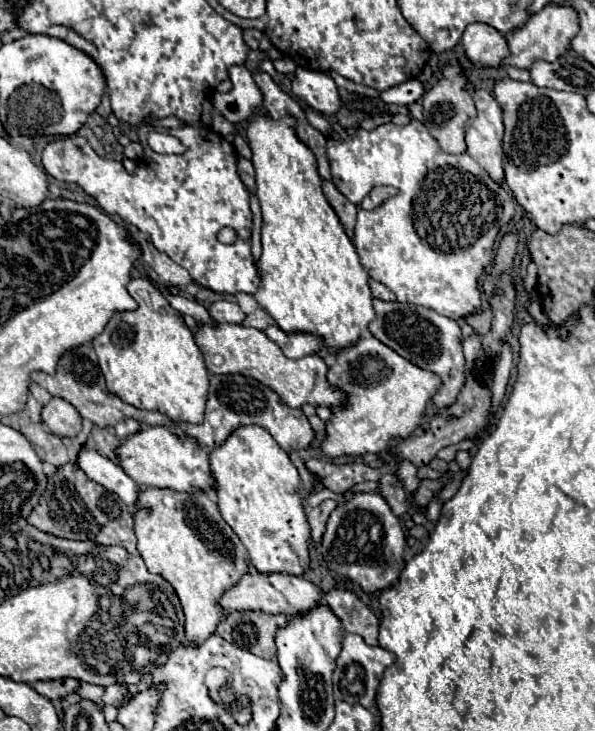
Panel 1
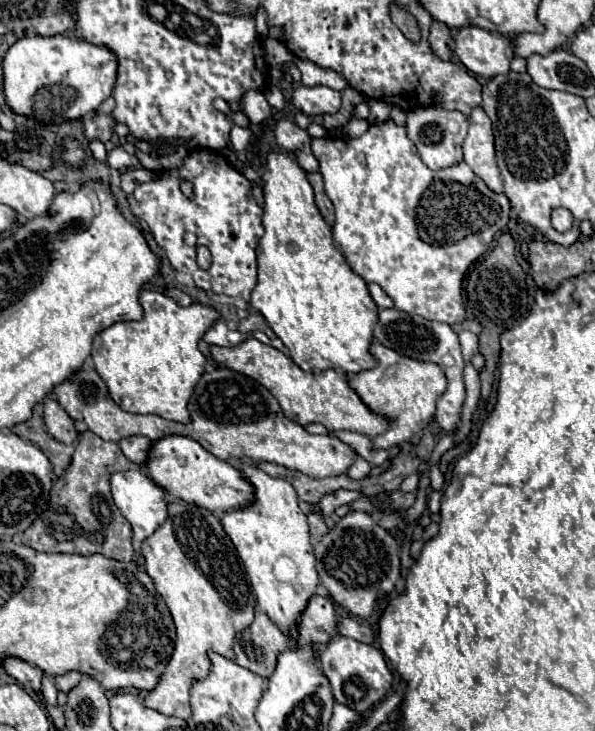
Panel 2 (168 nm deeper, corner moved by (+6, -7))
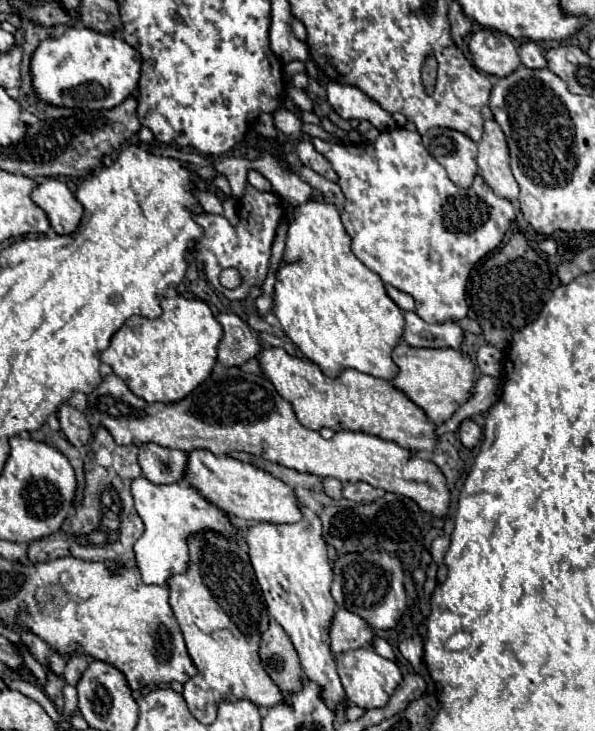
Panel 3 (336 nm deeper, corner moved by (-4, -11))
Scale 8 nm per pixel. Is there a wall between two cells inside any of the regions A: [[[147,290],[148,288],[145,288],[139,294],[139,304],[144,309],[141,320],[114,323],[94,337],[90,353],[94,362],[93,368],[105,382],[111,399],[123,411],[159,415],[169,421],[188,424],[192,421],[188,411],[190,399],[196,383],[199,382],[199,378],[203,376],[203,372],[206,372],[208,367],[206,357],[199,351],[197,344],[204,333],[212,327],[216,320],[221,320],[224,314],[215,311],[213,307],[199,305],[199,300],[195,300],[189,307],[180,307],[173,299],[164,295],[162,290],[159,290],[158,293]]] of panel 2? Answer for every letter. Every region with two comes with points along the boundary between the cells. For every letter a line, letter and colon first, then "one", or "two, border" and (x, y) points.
A: one

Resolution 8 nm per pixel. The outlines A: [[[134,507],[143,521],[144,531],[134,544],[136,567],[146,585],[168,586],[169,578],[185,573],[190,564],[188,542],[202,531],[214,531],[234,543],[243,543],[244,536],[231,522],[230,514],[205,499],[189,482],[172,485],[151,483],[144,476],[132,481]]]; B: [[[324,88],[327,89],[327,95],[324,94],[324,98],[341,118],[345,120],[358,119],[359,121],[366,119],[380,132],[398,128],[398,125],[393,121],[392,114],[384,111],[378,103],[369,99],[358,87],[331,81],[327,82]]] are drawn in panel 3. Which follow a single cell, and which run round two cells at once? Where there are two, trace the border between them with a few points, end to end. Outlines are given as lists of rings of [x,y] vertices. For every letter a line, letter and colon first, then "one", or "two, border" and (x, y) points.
A: one
B: one

